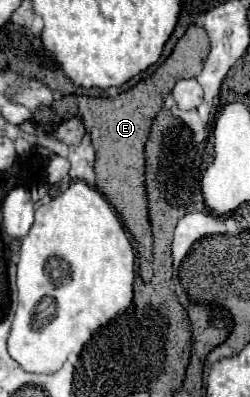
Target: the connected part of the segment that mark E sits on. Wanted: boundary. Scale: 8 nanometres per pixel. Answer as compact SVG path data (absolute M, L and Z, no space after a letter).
M189 26L183 38L175 44L171 56L155 70L155 74L141 80L127 92L115 98L87 98L79 96L79 114L93 140L97 154L95 174L99 192L111 202L111 206L121 216L127 230L133 234L139 252L139 276L149 282L153 276L153 254L151 254L151 224L147 216L147 194L145 194L145 156L143 146L149 136L149 128L163 106L163 98L173 90L175 82L181 78L195 78L203 70L203 60L209 52L207 32L201 26Z

